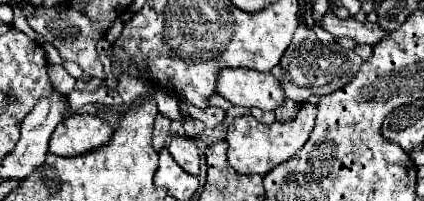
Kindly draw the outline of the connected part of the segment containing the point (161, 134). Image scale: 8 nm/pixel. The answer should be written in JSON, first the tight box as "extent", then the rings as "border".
{"extent":[154,113,170,151],"border":[[[162,113],[156,115],[156,125],[154,125],[154,149],[160,151],[166,143],[166,137],[168,137],[168,131],[170,131],[170,119]]]}

